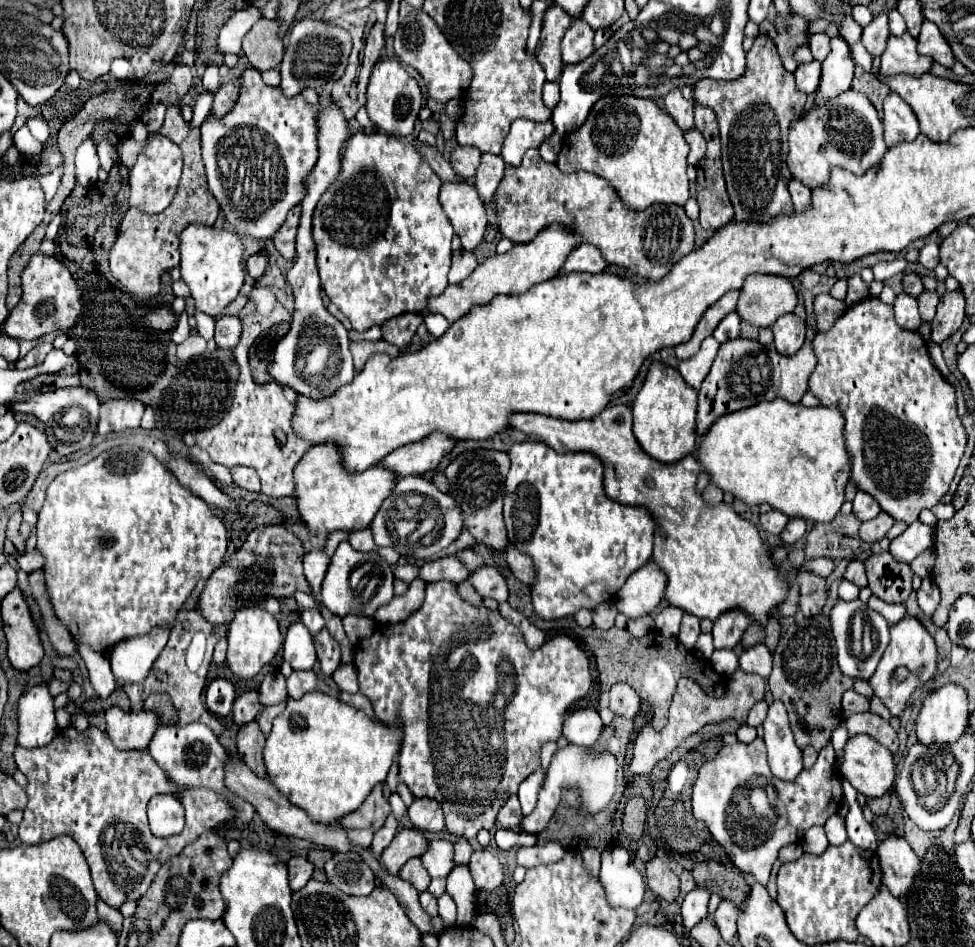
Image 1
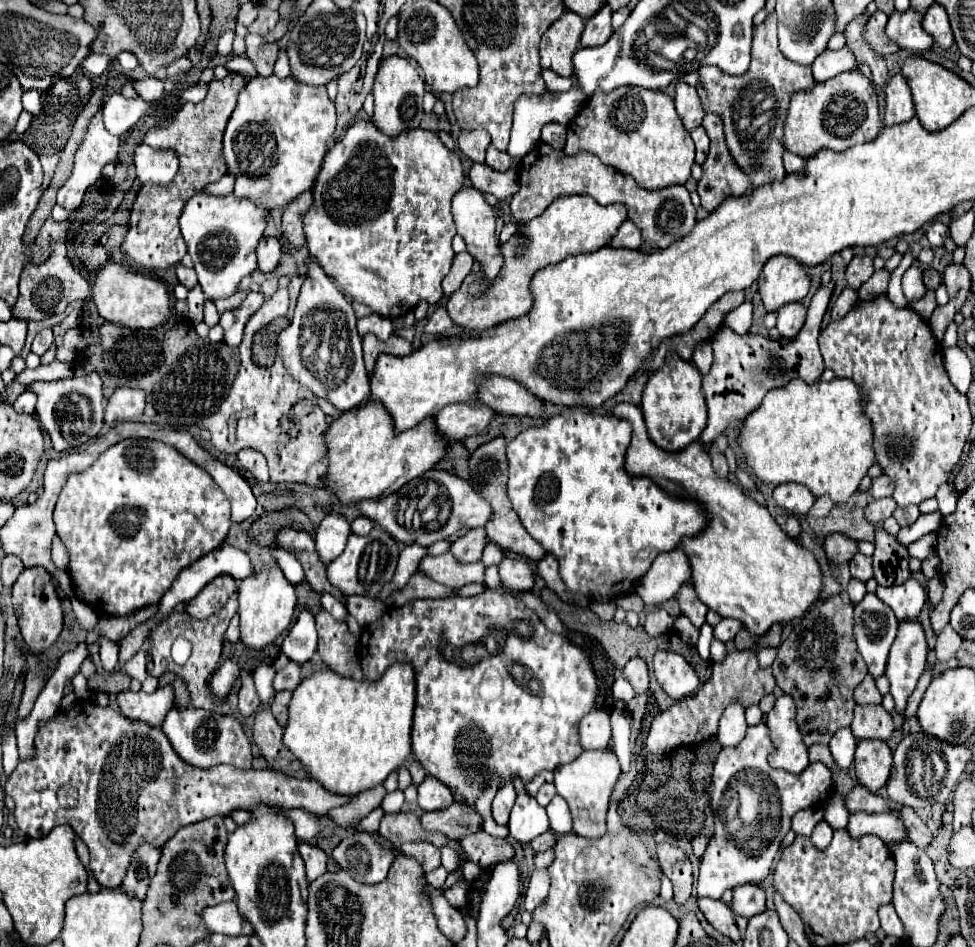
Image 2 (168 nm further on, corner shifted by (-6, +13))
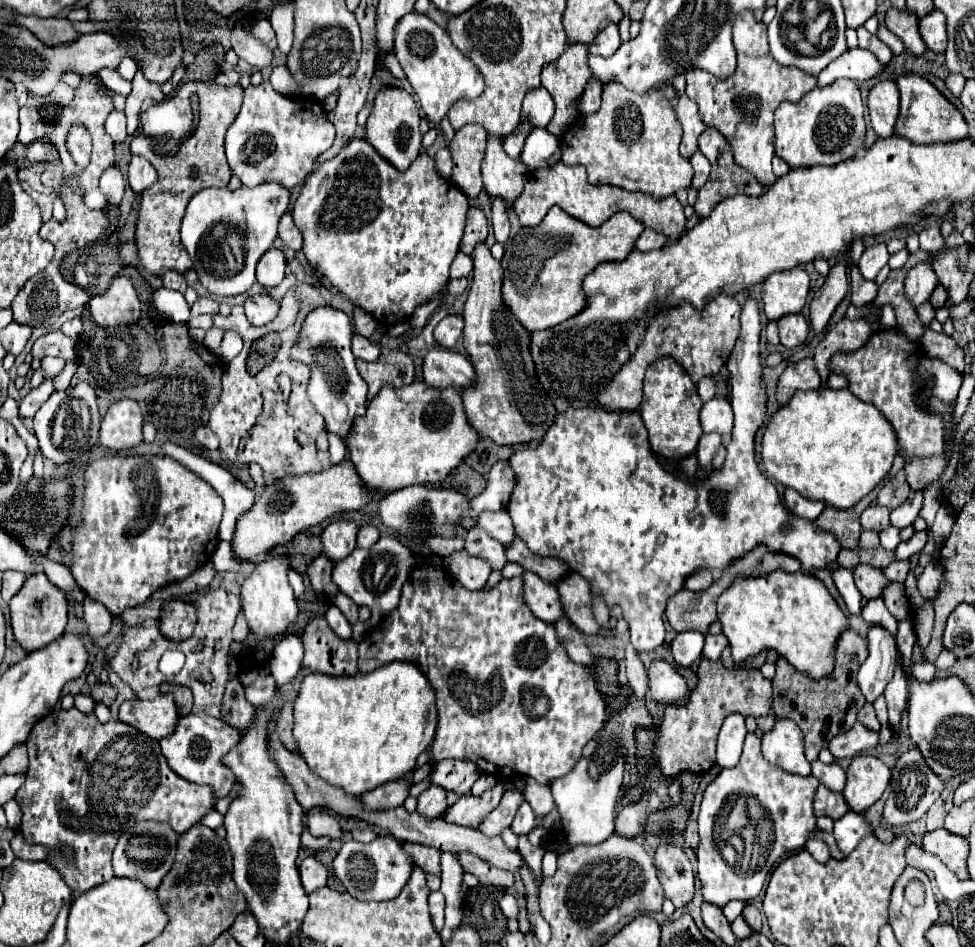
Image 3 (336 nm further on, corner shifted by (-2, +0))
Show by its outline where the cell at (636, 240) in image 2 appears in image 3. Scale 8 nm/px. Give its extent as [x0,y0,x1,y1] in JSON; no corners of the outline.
[634,229,666,253]

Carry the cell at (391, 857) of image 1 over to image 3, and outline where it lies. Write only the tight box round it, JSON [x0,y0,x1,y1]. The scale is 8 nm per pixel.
[442,783,504,829]

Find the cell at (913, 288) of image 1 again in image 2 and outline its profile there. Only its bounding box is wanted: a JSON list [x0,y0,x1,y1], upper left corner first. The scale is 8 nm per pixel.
[924,268,942,290]

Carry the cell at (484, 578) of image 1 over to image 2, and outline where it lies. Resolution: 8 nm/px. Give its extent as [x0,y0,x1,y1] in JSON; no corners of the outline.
[498,558,536,592]

